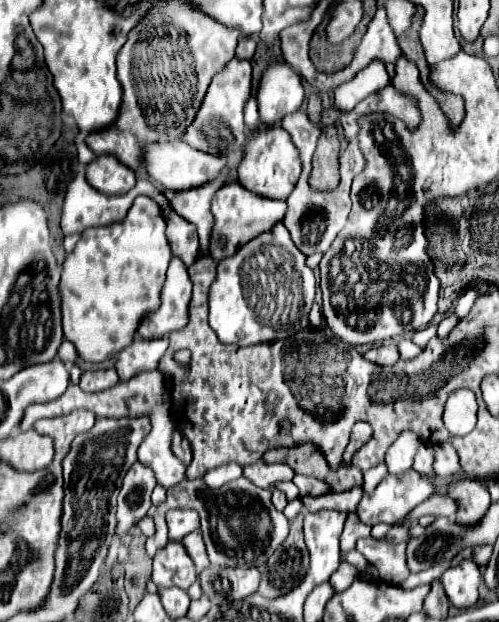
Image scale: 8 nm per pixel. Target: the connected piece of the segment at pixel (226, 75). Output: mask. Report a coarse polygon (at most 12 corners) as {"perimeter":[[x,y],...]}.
{"perimeter":[[232,58],[182,142],[238,160],[252,66]]}

